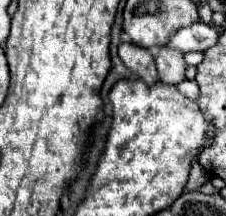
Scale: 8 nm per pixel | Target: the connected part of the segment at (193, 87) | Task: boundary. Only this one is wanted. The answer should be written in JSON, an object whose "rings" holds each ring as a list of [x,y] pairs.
{"rings":[[[183,80],[177,88],[179,88],[181,94],[185,94],[191,100],[197,100],[199,98],[199,86],[197,86],[195,80]]]}

